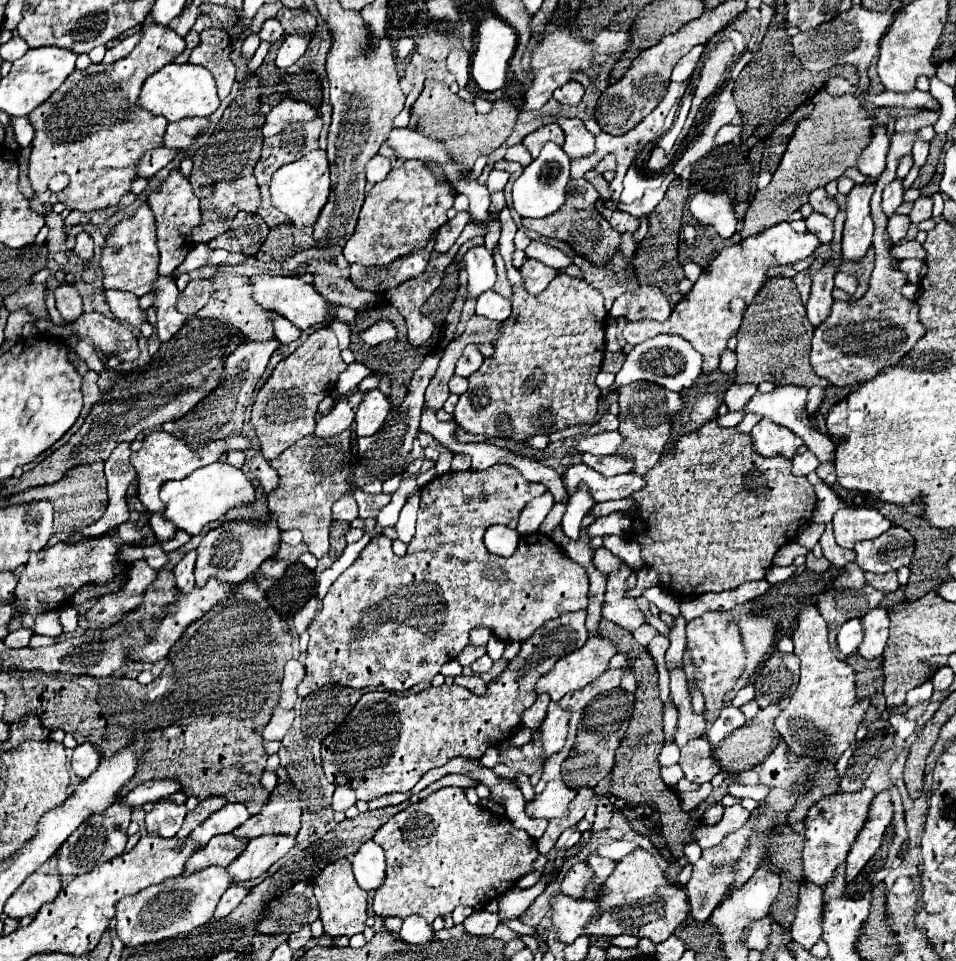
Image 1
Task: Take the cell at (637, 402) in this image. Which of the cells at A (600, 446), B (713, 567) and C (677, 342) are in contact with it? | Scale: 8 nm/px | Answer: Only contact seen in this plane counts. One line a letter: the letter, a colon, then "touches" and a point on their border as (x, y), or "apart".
A: touches (621, 443)
B: touches (656, 464)
C: touches (651, 382)

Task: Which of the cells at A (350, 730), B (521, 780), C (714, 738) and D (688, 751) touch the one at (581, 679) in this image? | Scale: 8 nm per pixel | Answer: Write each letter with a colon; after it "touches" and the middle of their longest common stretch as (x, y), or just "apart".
A: touches (556, 662)
B: apart
C: apart
D: apart

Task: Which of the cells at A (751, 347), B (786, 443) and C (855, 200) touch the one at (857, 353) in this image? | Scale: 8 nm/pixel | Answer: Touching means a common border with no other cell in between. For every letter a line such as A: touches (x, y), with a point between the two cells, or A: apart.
A: touches (810, 362)
B: apart
C: touches (871, 215)

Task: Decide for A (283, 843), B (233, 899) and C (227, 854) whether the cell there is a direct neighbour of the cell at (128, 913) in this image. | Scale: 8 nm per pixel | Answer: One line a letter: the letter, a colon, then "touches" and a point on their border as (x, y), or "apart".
A: touches (230, 875)
B: touches (219, 899)
C: touches (204, 868)

